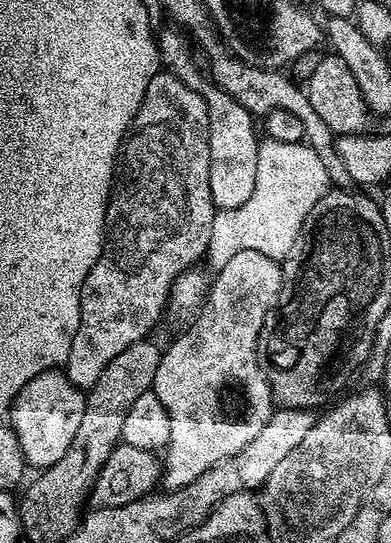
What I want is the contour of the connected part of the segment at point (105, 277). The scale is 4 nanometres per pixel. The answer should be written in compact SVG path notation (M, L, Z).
M170 72L157 73L153 76L153 80L149 80L149 88L145 88L145 100L137 112L135 125L128 133L121 147L121 157L117 162L117 173L111 188L111 198L107 202L107 236L103 240L103 251L97 260L97 264L93 264L89 276L85 276L85 284L81 288L77 336L73 336L73 348L69 352L65 363L67 377L80 390L86 392L91 389L93 384L97 384L97 376L101 376L101 372L105 372L105 367L108 366L109 360L113 360L113 356L125 352L125 348L129 348L129 344L137 344L150 335L147 333L158 324L163 310L165 314L168 309L171 285L186 270L192 269L198 263L195 262L198 258L200 261L206 255L216 213L213 196L209 192L209 132L207 131L207 105L205 100L196 90L186 86L176 74Z

